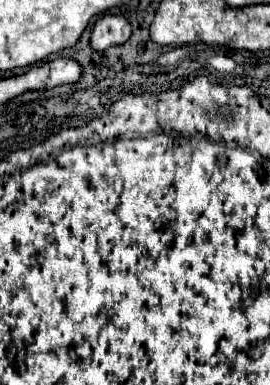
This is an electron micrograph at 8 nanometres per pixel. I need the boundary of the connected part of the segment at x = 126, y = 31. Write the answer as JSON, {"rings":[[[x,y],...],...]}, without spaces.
{"rings":[[[103,16],[91,32],[91,50],[105,52],[107,48],[121,46],[131,36],[131,24],[123,16]]]}

